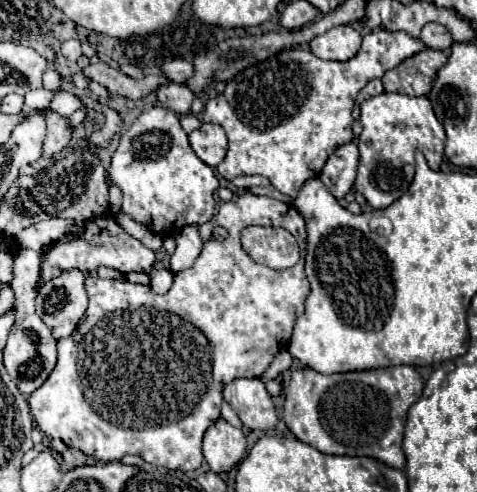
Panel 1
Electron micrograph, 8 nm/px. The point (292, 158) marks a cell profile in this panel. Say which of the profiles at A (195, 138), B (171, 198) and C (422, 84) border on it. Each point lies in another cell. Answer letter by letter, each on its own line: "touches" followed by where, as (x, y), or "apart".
A: touches (226, 140)
B: touches (218, 173)
C: touches (402, 61)

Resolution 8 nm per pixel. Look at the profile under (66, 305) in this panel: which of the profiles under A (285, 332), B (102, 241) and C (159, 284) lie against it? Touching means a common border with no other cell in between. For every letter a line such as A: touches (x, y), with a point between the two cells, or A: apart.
A: touches (84, 313)
B: touches (62, 272)
C: apart

